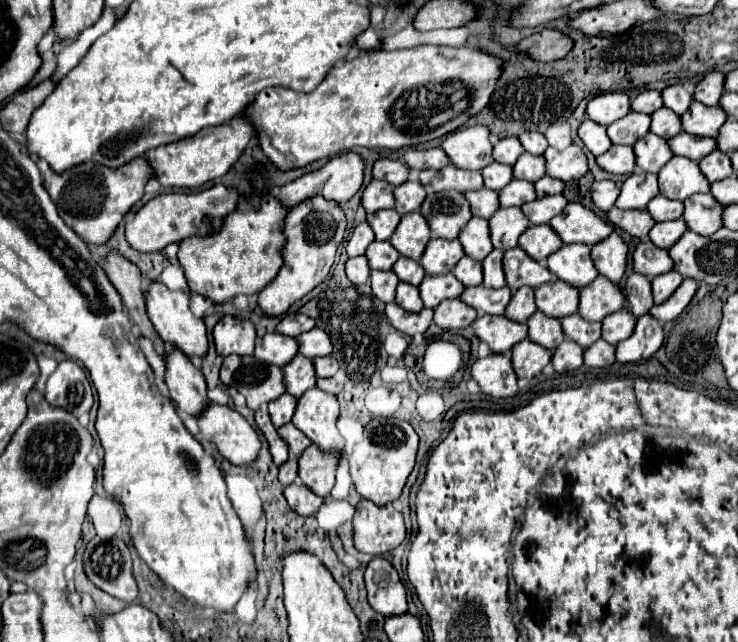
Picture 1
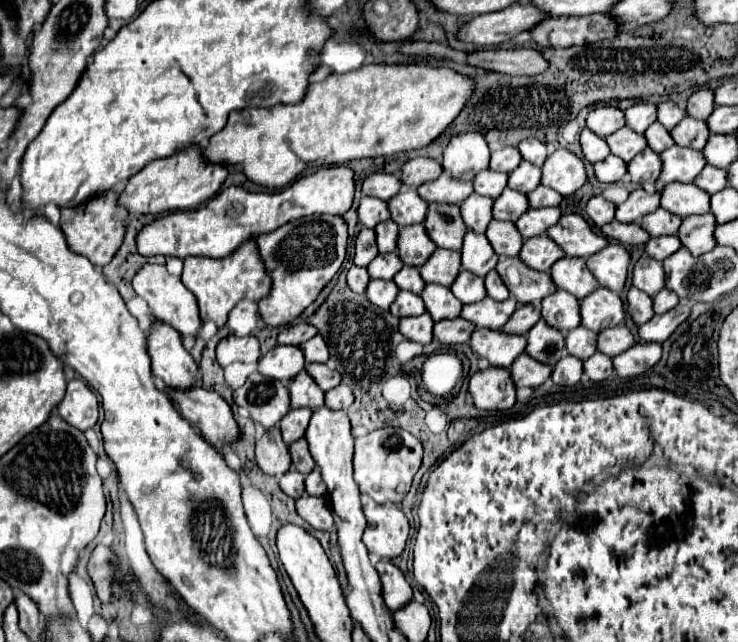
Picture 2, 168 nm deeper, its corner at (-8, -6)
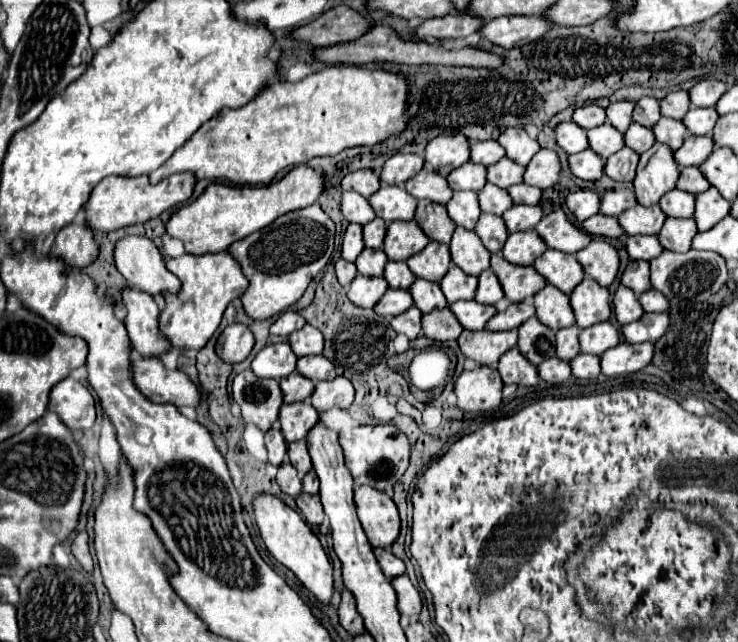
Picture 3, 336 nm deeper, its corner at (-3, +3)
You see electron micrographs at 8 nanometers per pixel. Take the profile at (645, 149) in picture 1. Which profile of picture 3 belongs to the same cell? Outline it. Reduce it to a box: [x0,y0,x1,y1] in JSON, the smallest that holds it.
[604,147,638,181]

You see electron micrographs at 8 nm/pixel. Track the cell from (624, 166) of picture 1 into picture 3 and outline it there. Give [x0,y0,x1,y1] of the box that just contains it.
[568,149,604,181]

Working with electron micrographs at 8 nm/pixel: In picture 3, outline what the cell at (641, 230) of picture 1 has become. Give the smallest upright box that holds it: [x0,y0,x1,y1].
[582,213,622,239]

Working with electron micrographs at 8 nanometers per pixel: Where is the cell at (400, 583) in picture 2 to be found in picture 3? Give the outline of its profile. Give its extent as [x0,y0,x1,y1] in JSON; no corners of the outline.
[374,549,406,579]

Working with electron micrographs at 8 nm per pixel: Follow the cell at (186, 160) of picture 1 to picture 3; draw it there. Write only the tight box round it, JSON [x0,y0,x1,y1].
[84,173,196,233]

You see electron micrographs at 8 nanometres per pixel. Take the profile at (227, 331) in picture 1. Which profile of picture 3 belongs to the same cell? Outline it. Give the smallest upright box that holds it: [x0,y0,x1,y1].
[216,325,254,363]

